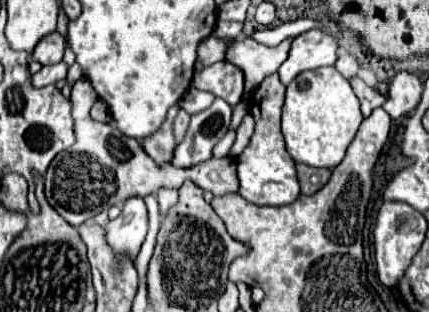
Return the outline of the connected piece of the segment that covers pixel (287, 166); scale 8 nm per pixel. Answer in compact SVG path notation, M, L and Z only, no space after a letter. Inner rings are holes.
M277 74L267 76L251 100L251 116L255 118L255 134L249 146L237 156L237 174L239 174L239 194L259 206L283 206L295 202L299 196L299 180L295 170L295 160L287 154L283 134L279 130L281 108L285 102L285 86L279 82Z

